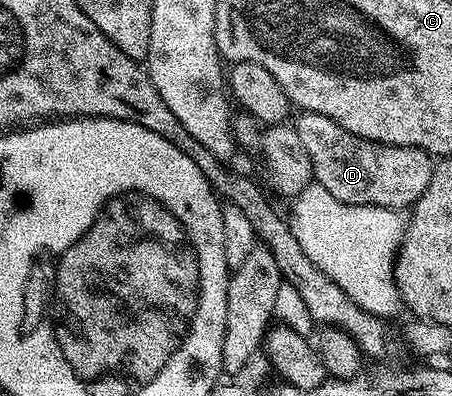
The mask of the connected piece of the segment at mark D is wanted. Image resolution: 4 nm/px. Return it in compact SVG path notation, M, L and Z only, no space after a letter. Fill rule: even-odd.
M299 112L297 116L293 127L300 135L300 143L304 143L304 151L308 151L308 159L312 159L314 181L324 191L336 195L336 199L353 205L406 211L424 195L435 166L429 153L357 137L352 131L344 131L340 123L332 123L328 115Z

